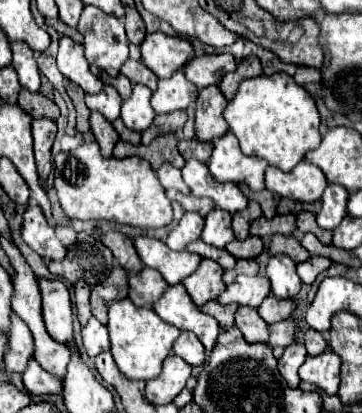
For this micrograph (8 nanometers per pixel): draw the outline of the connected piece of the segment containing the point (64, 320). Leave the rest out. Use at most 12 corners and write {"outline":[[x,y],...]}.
{"outline":[[38,280],[48,334],[72,344],[72,302],[56,280]]}

